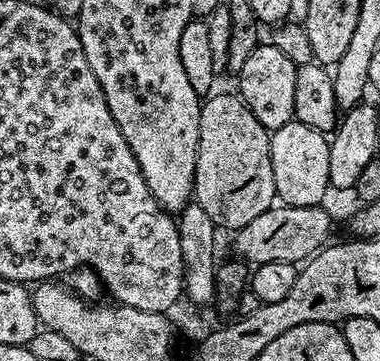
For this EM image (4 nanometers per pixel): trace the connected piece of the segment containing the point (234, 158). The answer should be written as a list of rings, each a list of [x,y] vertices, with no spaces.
[[[234,93],[217,94],[199,107],[199,155],[193,198],[209,212],[216,227],[228,226],[228,231],[234,232],[276,205],[271,140],[269,131],[249,112],[242,98]]]

